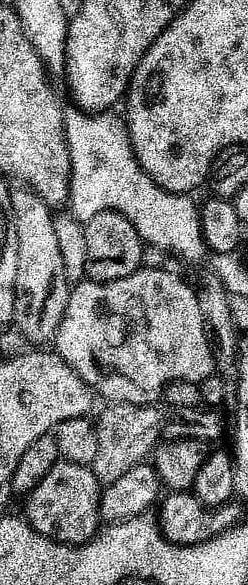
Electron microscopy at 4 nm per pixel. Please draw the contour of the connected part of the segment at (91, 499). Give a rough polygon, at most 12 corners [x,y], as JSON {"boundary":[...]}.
{"boundary":[[56,461],[30,491],[26,521],[54,540],[101,522],[92,467]]}

